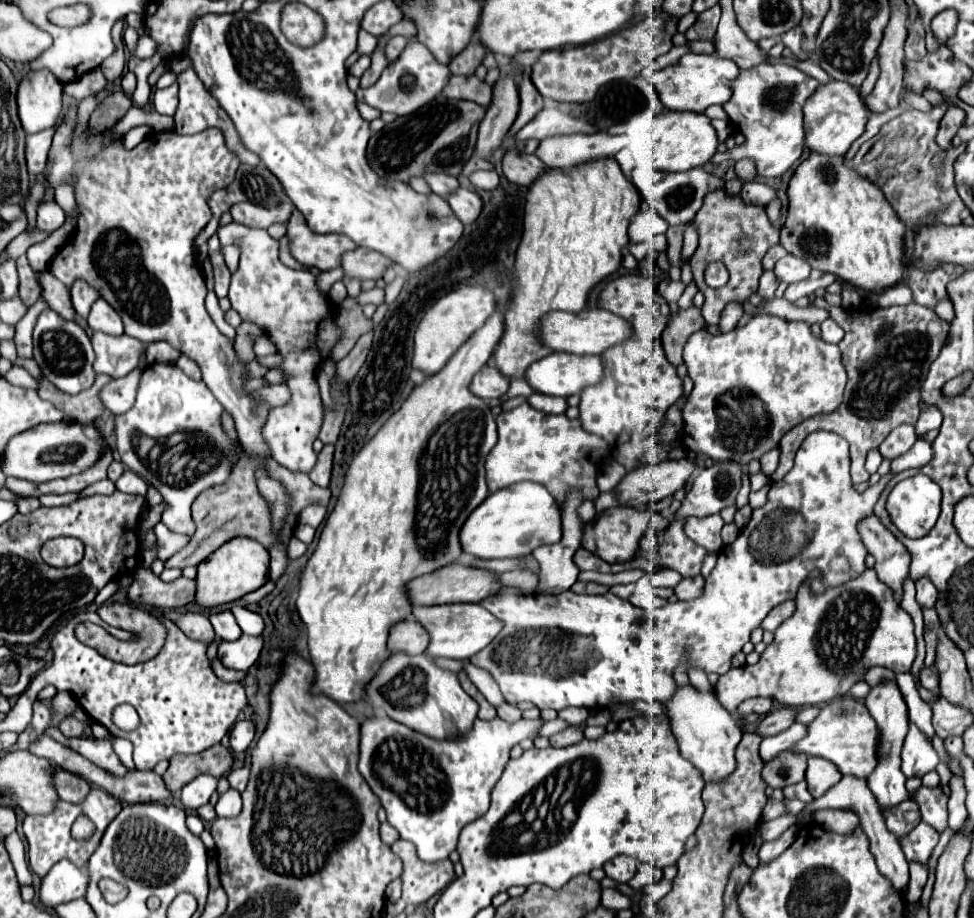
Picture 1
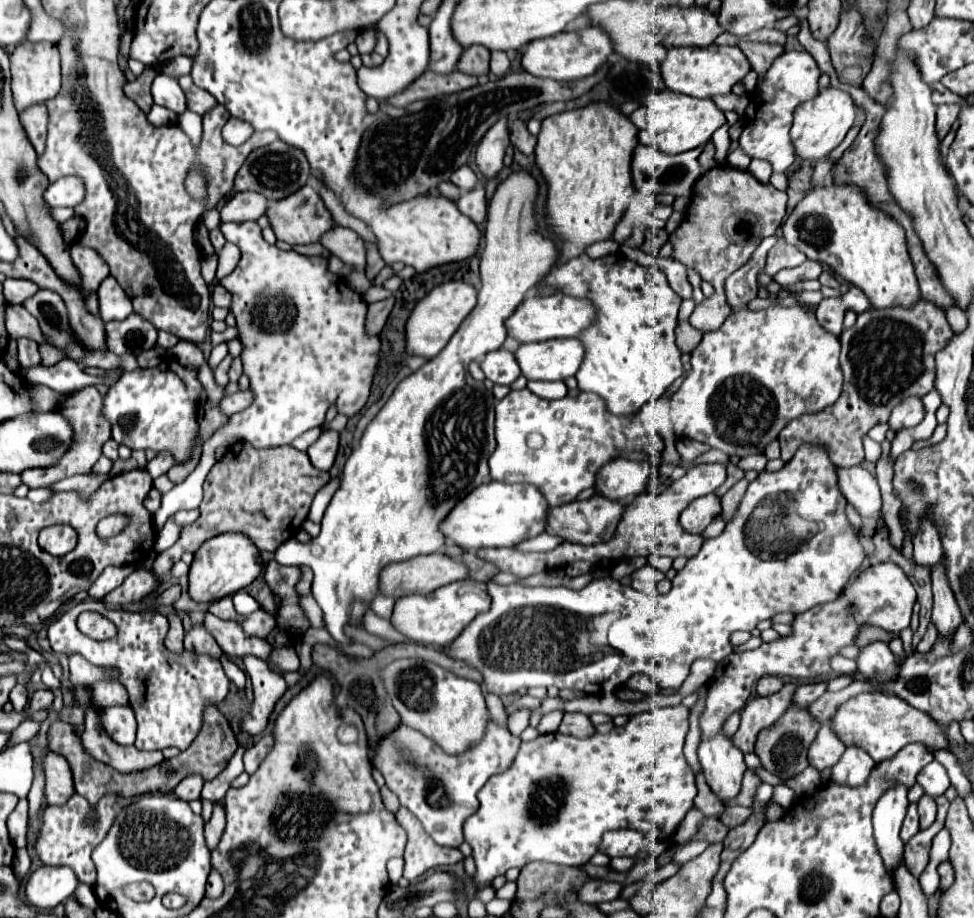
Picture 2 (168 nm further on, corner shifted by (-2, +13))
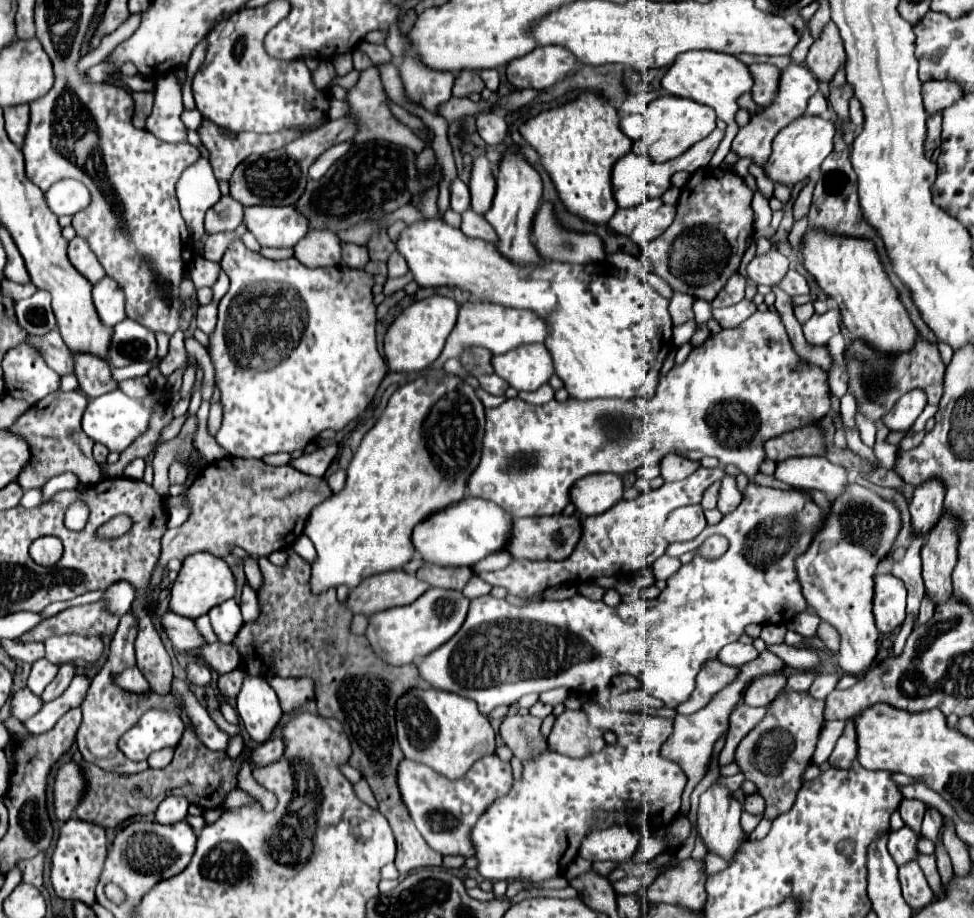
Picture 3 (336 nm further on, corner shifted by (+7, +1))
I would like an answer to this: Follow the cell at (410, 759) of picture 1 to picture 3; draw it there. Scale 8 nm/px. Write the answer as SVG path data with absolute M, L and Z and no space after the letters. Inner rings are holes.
M495 754L477 760L473 768L459 780L447 780L419 762L403 760L399 764L397 780L403 802L425 842L441 854L461 854L469 858L475 856L469 834L477 824L477 818L481 818L495 798L501 798L511 790L513 772L511 764L499 760Z

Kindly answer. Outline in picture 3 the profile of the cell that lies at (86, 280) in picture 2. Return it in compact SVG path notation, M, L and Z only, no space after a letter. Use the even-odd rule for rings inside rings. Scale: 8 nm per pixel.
M75 236L71 242L69 242L69 260L73 262L73 266L77 266L77 270L91 282L91 284L97 284L103 276L105 276L105 270L103 266L99 264L97 256L93 254L93 250L89 250L89 244L85 244L85 238L81 236Z

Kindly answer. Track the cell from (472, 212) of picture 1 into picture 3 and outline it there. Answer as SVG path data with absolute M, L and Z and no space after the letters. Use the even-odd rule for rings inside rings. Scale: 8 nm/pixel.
M467 210L465 214L461 214L461 218L463 218L463 224L461 224L463 234L467 234L471 238L485 240L485 242L497 242L497 234L493 234L493 228L487 226L487 222L481 214Z

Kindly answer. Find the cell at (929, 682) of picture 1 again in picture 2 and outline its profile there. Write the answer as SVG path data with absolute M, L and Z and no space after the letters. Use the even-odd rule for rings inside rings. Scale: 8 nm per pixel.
M930 621L930 624L928 625L928 630L926 631L926 634L924 635L924 638L922 641L918 644L916 647L916 650L920 653L926 653L928 652L934 645L938 638L938 632L934 624Z

